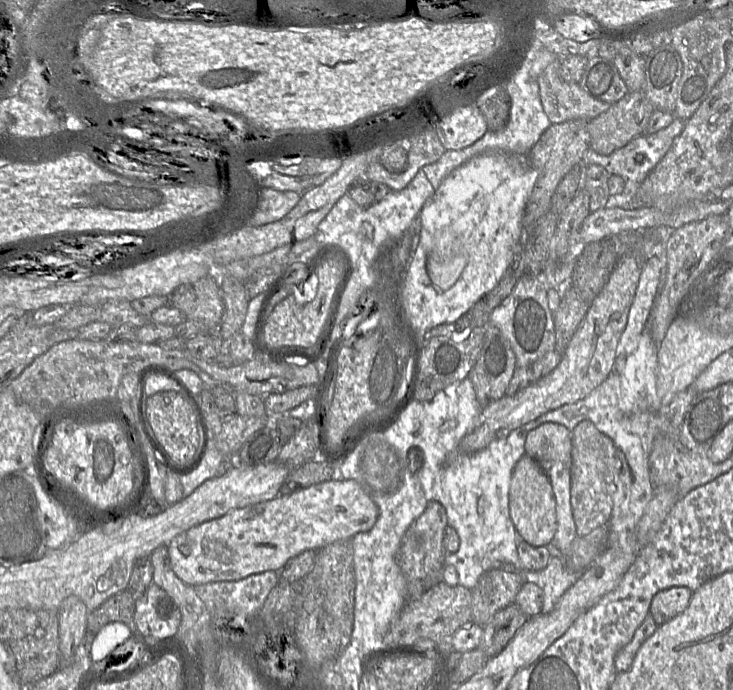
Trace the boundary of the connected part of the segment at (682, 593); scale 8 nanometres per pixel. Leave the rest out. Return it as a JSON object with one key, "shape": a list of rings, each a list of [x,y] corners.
{"shape":[[[684,586],[660,591],[652,599],[649,614],[658,626],[663,625],[688,607],[692,595],[693,592]]]}

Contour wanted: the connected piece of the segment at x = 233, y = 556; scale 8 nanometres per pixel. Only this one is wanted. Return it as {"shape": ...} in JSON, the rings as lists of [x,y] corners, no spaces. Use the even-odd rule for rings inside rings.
{"shape":[[[334,480],[325,481],[319,484],[299,489],[290,495],[278,495],[273,499],[255,503],[243,508],[230,510],[223,516],[206,521],[199,525],[193,526],[187,531],[175,536],[167,545],[170,558],[170,565],[176,576],[184,583],[190,586],[197,586],[210,582],[236,581],[246,578],[253,574],[265,571],[280,572],[292,558],[305,550],[319,550],[331,543],[340,540],[351,540],[351,538],[360,532],[369,531],[377,521],[379,514],[378,506],[373,502],[369,495],[361,488],[355,480]]]}

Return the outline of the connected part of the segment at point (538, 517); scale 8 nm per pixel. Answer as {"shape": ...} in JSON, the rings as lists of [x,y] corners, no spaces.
{"shape":[[[527,454],[516,463],[509,490],[509,515],[518,535],[534,547],[549,546],[557,528],[556,503],[547,475]]]}

